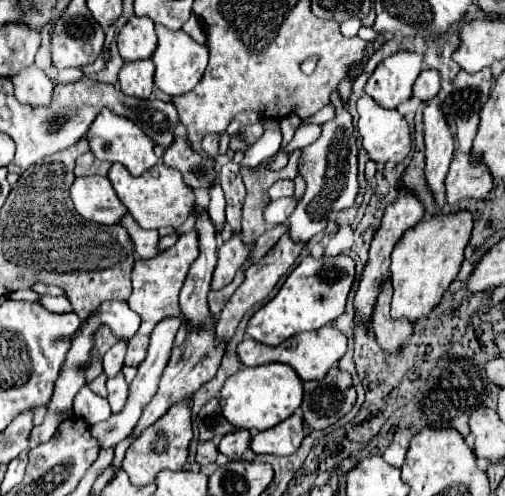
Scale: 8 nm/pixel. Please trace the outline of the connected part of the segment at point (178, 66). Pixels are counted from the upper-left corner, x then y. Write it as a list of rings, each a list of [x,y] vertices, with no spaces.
[[[156,26],[156,32],[158,32],[158,48],[152,54],[152,62],[156,64],[154,84],[170,96],[190,92],[200,82],[208,66],[208,48],[188,38],[184,30],[168,30],[166,26]]]

